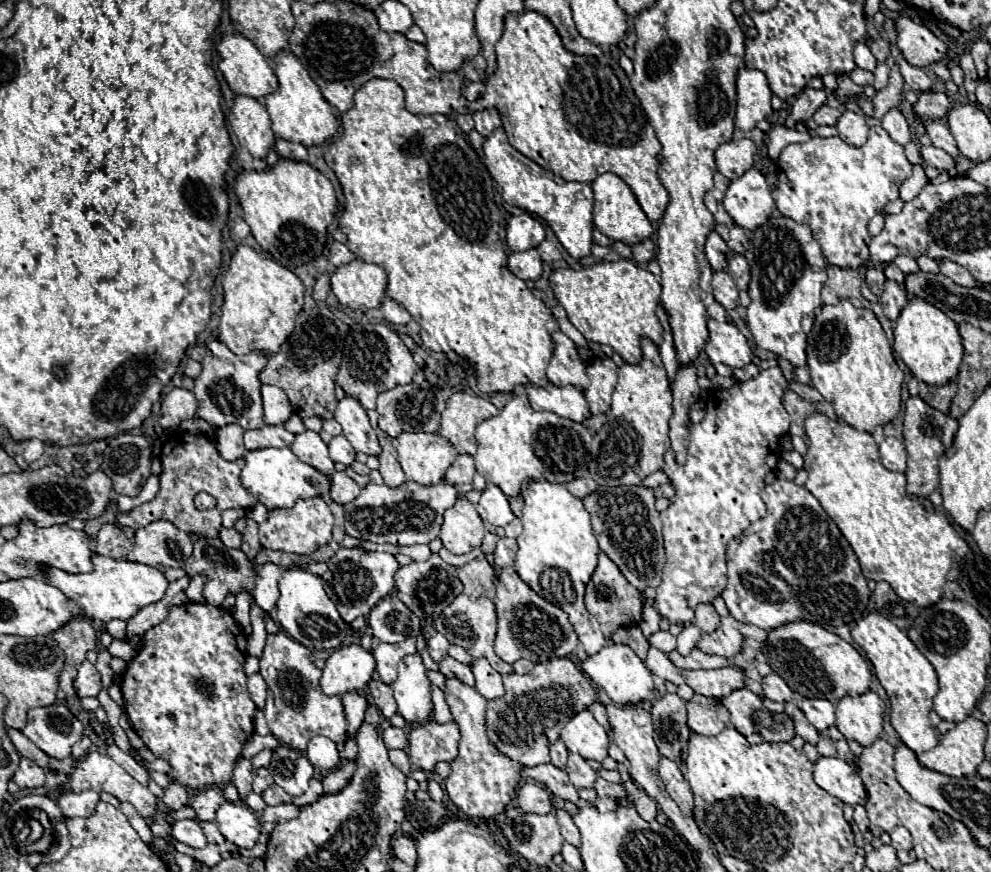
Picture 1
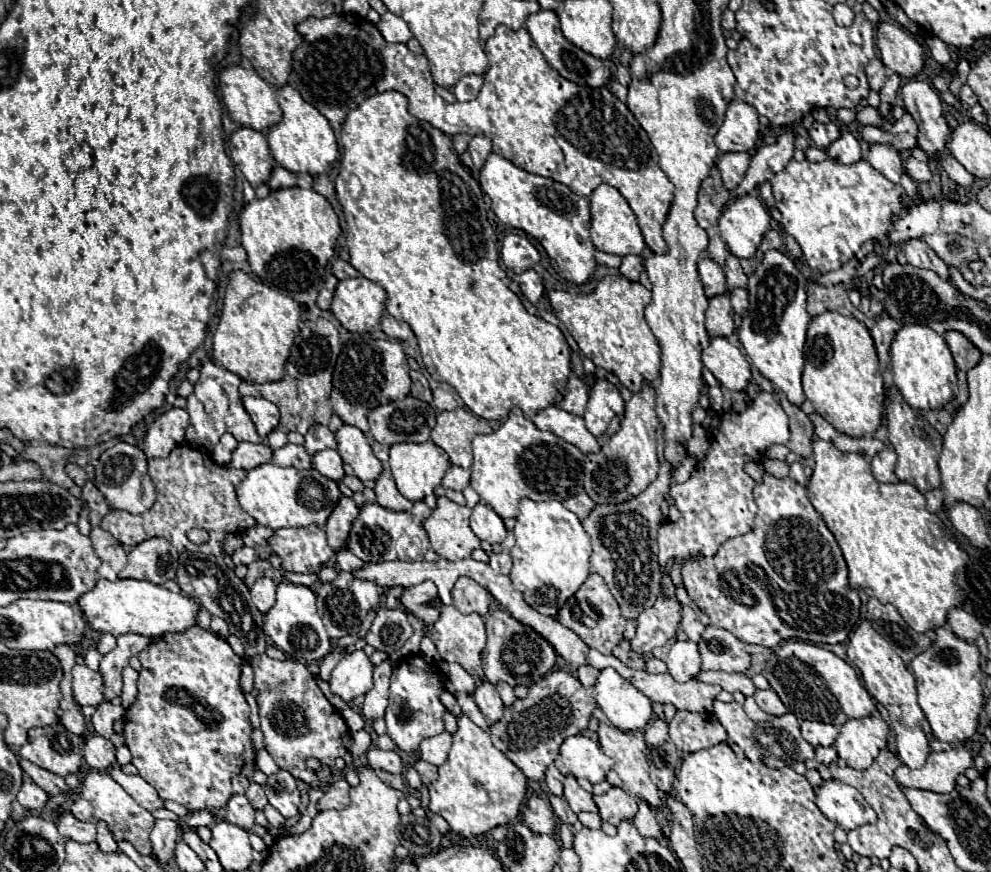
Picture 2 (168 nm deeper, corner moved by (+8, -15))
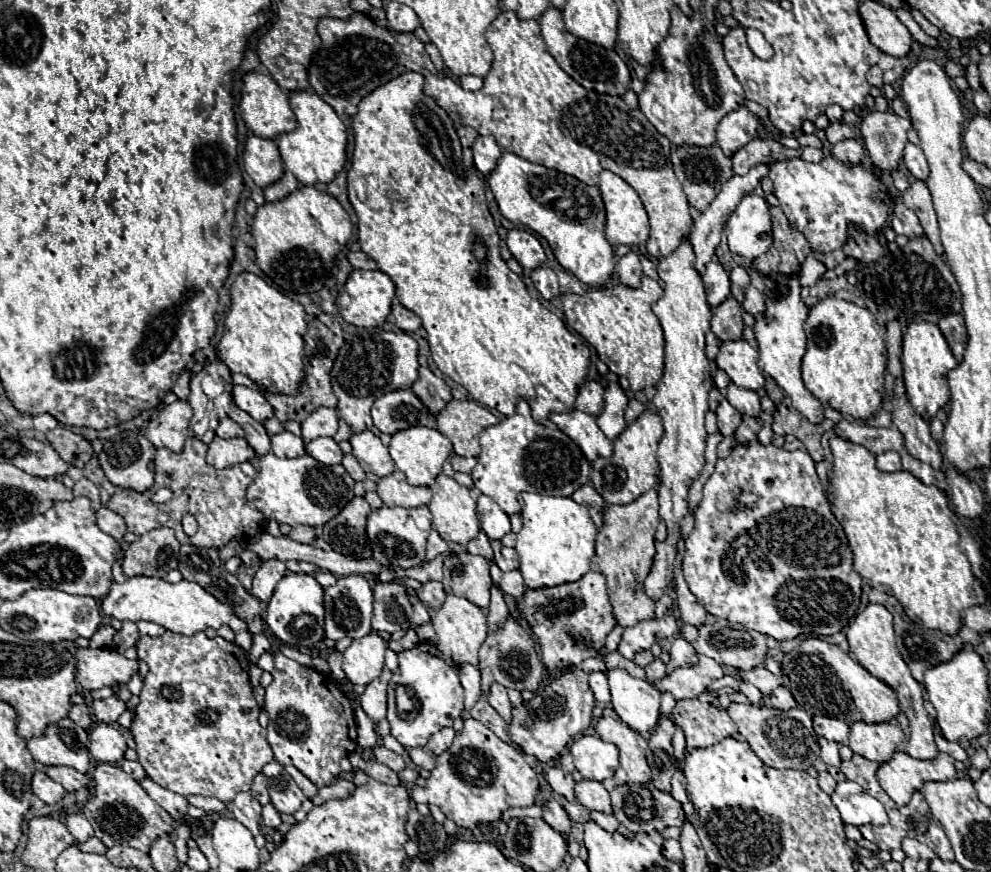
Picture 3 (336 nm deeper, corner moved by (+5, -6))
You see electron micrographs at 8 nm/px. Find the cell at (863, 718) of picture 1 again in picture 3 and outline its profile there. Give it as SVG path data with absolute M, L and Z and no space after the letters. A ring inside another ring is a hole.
M854 722L850 724L850 742L854 754L860 754L874 762L888 762L894 752L902 746L904 732L894 722L882 722L882 724L866 724L866 722Z

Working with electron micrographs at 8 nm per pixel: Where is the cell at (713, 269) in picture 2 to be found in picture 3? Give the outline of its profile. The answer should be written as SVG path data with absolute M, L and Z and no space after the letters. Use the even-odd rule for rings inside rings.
M708 262L706 270L702 274L702 282L706 288L706 298L710 308L718 306L718 302L724 302L726 298L730 298L730 278L726 274L726 270L722 268L722 264L716 262Z

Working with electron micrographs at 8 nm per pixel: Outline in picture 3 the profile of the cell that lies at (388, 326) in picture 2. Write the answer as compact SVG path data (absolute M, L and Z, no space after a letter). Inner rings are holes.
M394 302L394 306L392 306L392 318L394 318L394 324L404 332L416 332L422 326L422 320L398 302Z

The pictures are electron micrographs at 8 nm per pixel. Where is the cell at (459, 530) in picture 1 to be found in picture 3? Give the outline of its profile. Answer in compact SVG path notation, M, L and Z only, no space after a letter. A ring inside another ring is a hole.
M444 474L436 478L432 492L434 498L428 508L434 516L432 522L438 534L446 542L458 542L462 546L476 538L480 532L480 524L472 492Z

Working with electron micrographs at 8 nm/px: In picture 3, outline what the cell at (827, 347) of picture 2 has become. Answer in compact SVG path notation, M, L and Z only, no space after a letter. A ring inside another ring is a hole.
M826 296L814 308L810 308L808 318L804 322L804 330L808 336L806 354L802 358L802 380L806 388L822 402L842 412L844 416L854 416L860 420L870 418L880 410L884 396L884 372L886 372L886 344L884 330L878 326L876 316L862 306L856 306L846 300L838 300L834 296Z

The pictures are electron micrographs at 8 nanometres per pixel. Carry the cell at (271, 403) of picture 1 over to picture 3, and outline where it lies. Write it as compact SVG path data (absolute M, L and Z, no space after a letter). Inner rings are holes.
M234 386L232 396L234 396L234 404L240 410L248 412L258 422L264 422L266 418L270 418L274 414L270 402L266 402L266 398L258 390L250 390L246 386Z

